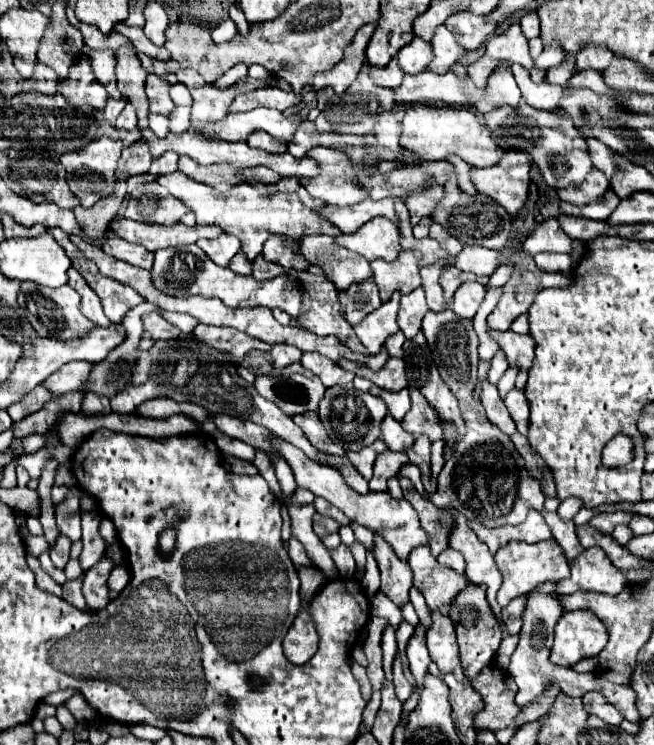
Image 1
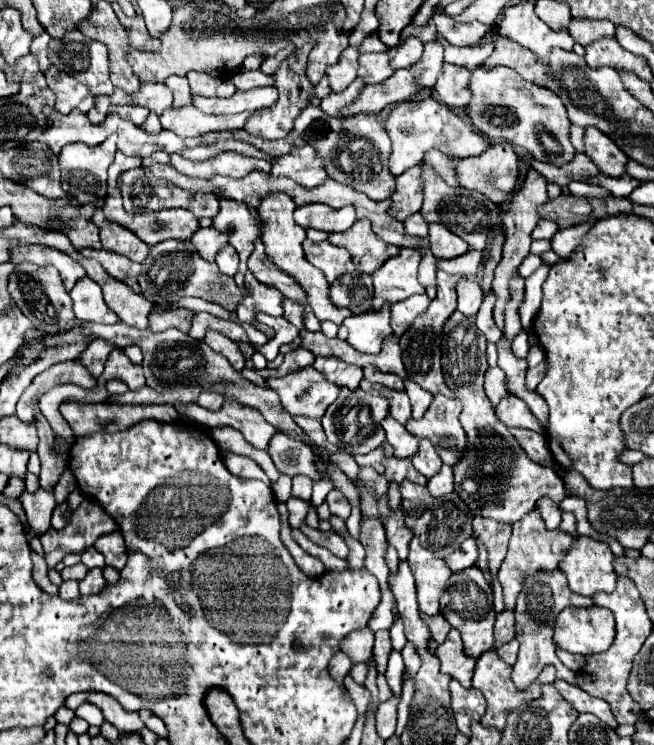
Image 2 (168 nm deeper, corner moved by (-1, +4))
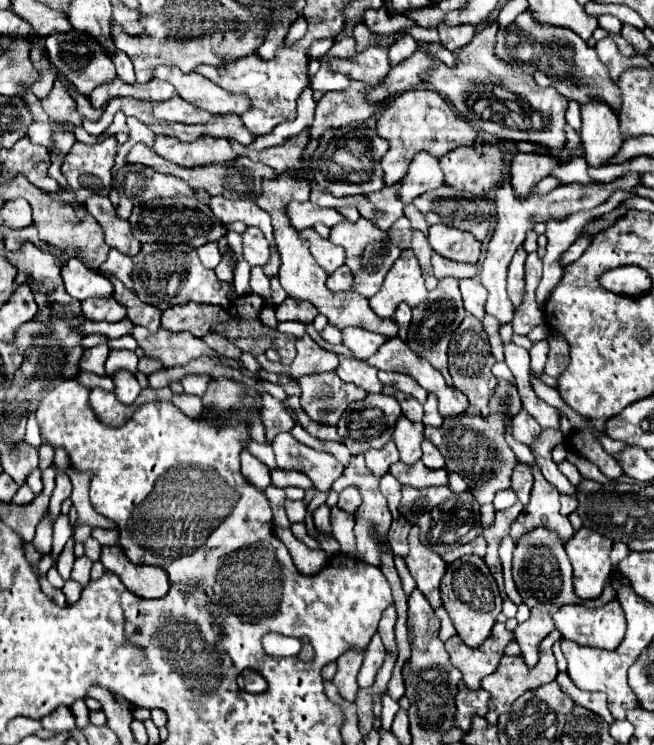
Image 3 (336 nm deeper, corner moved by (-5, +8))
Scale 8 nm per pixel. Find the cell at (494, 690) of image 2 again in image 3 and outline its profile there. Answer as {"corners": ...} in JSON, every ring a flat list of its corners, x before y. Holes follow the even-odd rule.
{"corners":[[555,629,555,631,551,631,551,633,541,641,541,657,539,657,539,663,537,663,535,667,527,667,525,661,523,661,523,657,507,657,507,655,501,657,501,663,499,663,497,671,491,673,489,677,485,677,483,683,481,683,481,687,483,687,485,691,489,691,489,695,491,695,489,713,485,715,485,719,487,719,489,723,495,725,497,719,499,719,499,715,507,713,507,711,511,709,511,703,513,703,517,697,521,697,525,691,537,689,539,685,549,683,549,681,553,681,553,679,557,677,559,669,557,669,557,661,555,661,555,655,553,655,553,649,551,649,551,647,553,647,553,643,559,641,559,639,561,639,561,633]]}

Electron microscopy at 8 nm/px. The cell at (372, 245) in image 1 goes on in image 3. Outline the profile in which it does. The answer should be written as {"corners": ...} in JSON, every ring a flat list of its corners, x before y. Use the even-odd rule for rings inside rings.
{"corners":[[361,219,357,223,349,223,349,221,343,221,343,223,337,223,333,229,331,229,331,235,329,235,329,241,335,243,335,245,341,245,345,247,347,251,347,267,353,271,353,277,355,277,355,291,363,297,373,297,389,267,397,261,397,257,401,255,401,249,397,249,385,231,377,229,369,219]]}

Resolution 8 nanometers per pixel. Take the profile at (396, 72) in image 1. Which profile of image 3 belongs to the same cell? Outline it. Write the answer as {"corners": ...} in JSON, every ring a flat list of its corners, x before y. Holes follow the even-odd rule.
{"corners":[[369,47,361,53,357,53,349,65,345,59,333,59,331,63,333,63,331,69,341,71,341,73,349,71,351,79,365,81,369,85,377,85,379,81,383,81,391,69,385,47]]}

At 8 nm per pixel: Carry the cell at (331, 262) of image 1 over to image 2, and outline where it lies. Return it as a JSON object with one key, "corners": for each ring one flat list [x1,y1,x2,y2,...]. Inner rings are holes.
{"corners":[[305,241,303,243,305,249,305,257,311,265,315,265,317,269,321,269,327,277,329,283,333,283,337,277,345,275,345,273,353,273,355,265,349,257,349,251,329,245,329,241,321,241,321,243,313,243,313,241]]}

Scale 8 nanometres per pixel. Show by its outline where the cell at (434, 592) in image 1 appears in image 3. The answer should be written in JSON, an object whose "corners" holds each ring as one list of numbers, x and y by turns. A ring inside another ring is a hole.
{"corners":[[411,527,409,531,409,555,405,557,407,567,417,583,417,589,427,597,433,609,441,607,441,593,439,581,445,575,447,563,431,549,427,549,419,541,419,529]]}

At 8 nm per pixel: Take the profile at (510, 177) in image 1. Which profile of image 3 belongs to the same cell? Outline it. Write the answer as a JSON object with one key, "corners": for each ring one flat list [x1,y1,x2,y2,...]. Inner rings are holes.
{"corners":[[475,145,475,147,459,147,441,157,441,169,445,173,445,183,455,187,457,191,467,191,471,195,485,195,493,191,501,181,507,179,507,163,505,153,497,145]]}

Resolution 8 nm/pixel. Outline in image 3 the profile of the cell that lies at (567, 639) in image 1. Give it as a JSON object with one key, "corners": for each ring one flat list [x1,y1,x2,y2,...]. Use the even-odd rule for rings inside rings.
{"corners":[[609,601,607,605,597,609,587,609,585,605,563,605,553,615,553,621,563,639,577,641,577,645,585,645,585,647,612,651,623,641,625,635,625,615,617,601]]}

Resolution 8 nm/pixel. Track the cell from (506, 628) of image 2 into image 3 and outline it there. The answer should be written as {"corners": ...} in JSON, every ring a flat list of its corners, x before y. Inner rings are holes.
{"corners":[[495,623,495,629,491,631,491,637,483,643,483,647,471,649,461,641,459,635,453,635,445,643,445,647,451,655,451,663,463,673,465,685,469,689,479,689,481,679,497,669,503,651,507,643,513,641,513,637,513,631,509,631,505,623]]}

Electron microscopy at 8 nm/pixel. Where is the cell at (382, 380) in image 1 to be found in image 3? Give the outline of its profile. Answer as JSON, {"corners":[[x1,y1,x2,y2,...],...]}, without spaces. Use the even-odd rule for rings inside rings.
{"corners":[[379,371,379,377,381,377,381,381,385,385,391,385,393,389,415,397,419,403,423,403,425,397,427,397,427,391,421,385,417,385,417,381,413,381,411,377,403,375,403,373,385,373,385,371]]}

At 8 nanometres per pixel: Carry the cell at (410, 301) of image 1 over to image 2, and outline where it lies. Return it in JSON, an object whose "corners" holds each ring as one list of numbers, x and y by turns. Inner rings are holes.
{"corners":[[413,295,405,301,393,303,391,305,391,327,393,333,397,337,401,337,405,333,405,329,413,323,413,319,417,315,421,315,429,305,429,297,427,295]]}

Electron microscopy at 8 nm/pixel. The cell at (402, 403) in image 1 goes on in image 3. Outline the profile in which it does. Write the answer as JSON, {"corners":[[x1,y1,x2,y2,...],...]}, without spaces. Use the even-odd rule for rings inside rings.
{"corners":[[408,397,401,401,401,409,403,409,403,415,409,419,409,421,421,421,423,419,423,407,417,399]]}

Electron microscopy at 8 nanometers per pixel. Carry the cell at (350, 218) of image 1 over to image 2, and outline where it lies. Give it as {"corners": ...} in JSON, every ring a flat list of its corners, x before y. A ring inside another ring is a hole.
{"corners":[[303,205,295,209,295,221,303,229,319,229,319,231,345,231,355,223,355,207,333,209,329,205]]}

